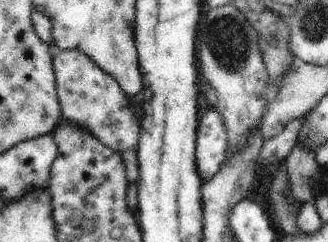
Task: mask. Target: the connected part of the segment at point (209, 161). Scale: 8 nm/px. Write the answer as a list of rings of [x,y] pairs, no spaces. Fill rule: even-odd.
[[[209,111],[198,127],[196,139],[197,167],[205,181],[209,181],[227,162],[227,128],[223,116]]]

